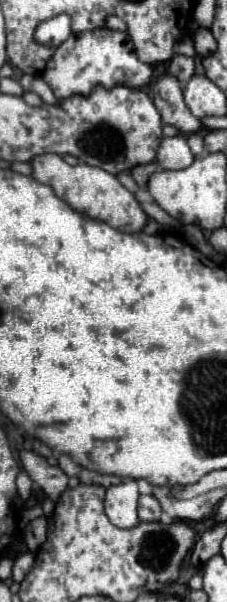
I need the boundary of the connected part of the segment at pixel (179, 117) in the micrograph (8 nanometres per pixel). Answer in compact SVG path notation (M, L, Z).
M164 75L154 83L154 105L166 125L174 125L186 135L206 129L198 117L190 115L182 97L182 85L174 75Z

